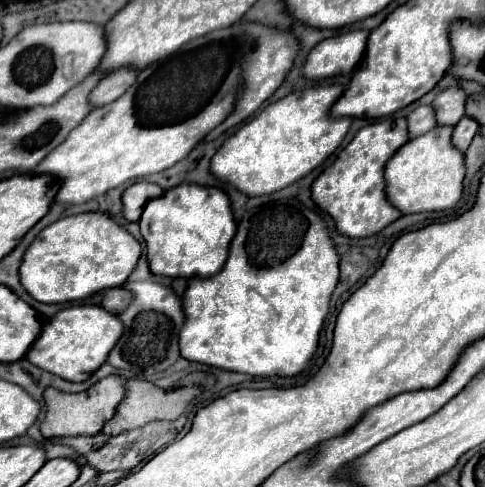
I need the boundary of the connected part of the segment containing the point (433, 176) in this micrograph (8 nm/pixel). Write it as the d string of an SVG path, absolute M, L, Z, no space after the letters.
M437 125L425 135L409 139L385 165L385 197L403 215L423 211L443 211L453 207L463 193L465 161L451 145L451 127Z

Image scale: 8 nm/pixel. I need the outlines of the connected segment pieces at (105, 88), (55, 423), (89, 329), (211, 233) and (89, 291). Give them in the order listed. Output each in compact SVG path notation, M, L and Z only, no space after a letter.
M119 69L103 77L89 95L91 107L93 109L103 107L105 103L111 103L113 99L121 97L131 87L131 83L135 83L135 77L137 77L137 71L133 69Z
M109 375L97 381L93 387L89 387L89 391L83 391L83 393L63 393L53 387L47 387L43 391L47 413L39 427L41 435L45 439L69 437L69 435L97 435L103 429L103 425L115 415L115 409L121 403L123 393L125 393L123 377L117 377L117 375Z
M73 305L55 313L25 353L25 359L35 367L49 371L67 381L85 381L99 365L105 363L107 353L113 349L123 333L121 321L99 305Z
M181 183L161 197L151 199L139 219L147 241L147 261L153 275L211 277L225 265L229 243L235 235L235 219L229 197L215 187Z
M105 213L63 217L45 227L27 247L21 261L21 285L41 303L67 303L87 299L103 289L127 281L141 255L141 245Z

